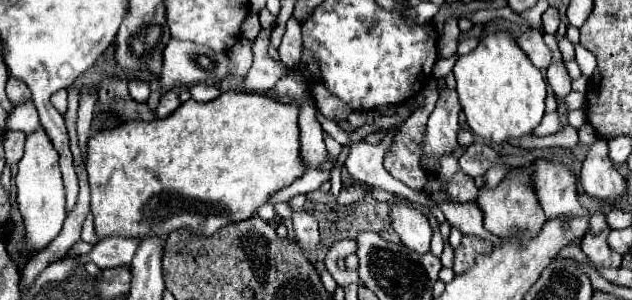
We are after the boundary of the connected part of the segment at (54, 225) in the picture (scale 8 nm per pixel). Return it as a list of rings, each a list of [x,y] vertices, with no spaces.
[[[42,128],[26,138],[24,156],[18,162],[16,188],[18,188],[18,210],[24,218],[26,228],[26,244],[30,250],[38,252],[46,248],[60,234],[66,220],[66,192],[58,166],[58,152],[46,138],[46,132]]]

